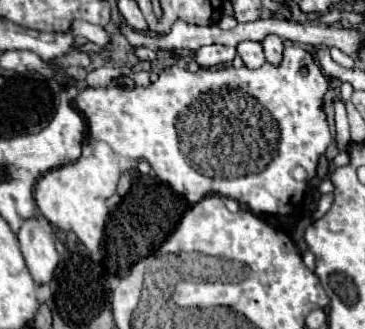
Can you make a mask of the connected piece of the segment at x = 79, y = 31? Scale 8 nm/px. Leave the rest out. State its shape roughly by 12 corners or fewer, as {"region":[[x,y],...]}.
{"region":[[75,21],[71,33],[75,37],[105,45],[109,35],[103,27],[87,21]]}

